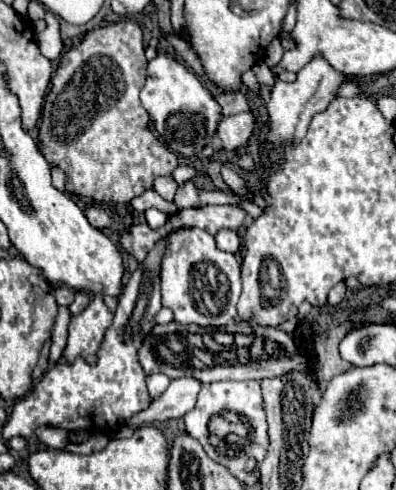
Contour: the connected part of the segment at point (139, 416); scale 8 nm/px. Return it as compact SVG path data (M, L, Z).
M192 377L174 379L168 385L168 389L164 391L164 395L150 401L148 409L142 409L140 413L134 413L128 419L128 427L136 429L140 425L184 417L196 405L196 395L198 395L200 387L202 387L202 383Z

